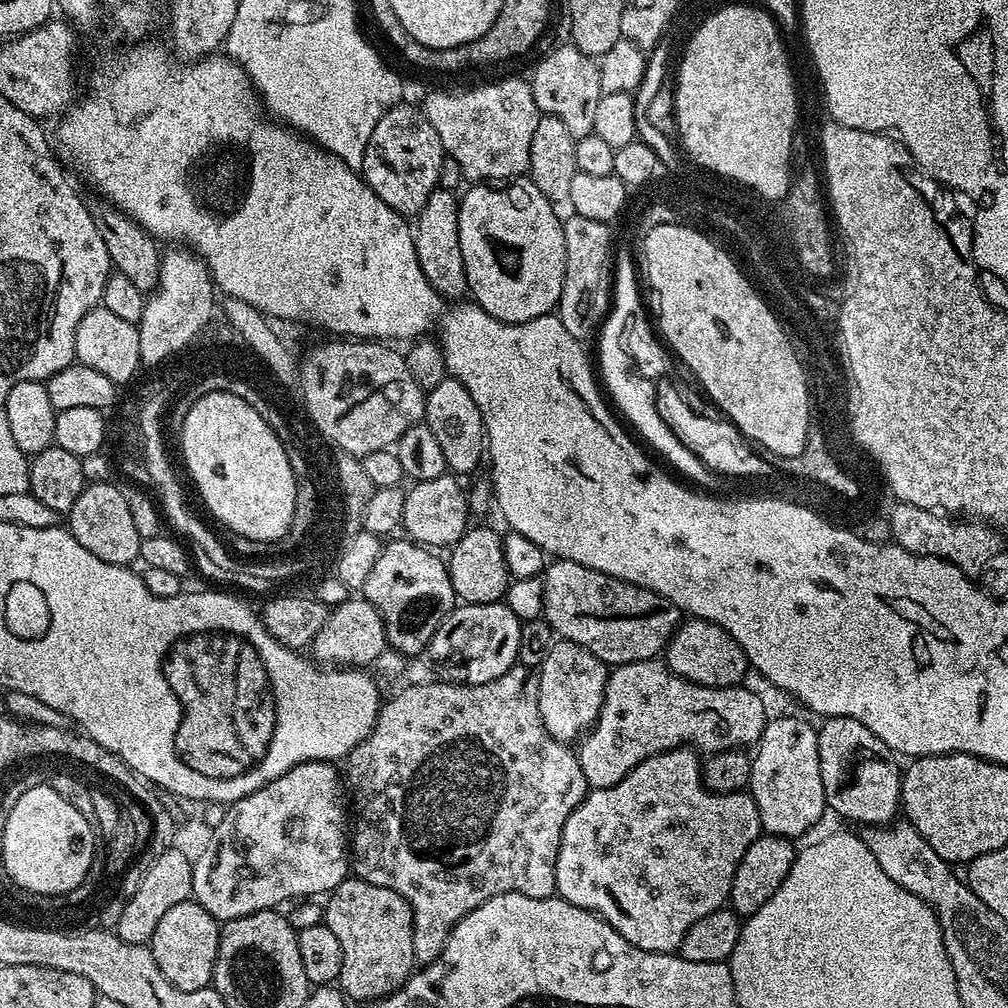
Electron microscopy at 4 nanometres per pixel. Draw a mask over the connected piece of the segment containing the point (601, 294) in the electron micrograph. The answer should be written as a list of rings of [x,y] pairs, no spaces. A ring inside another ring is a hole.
[[[575,214],[569,215],[569,217],[569,220],[563,221],[564,237],[566,238],[566,274],[562,282],[558,315],[562,326],[566,326],[566,330],[570,330],[574,339],[588,342],[588,339],[592,340],[599,333],[601,325],[612,307],[614,275],[612,243],[614,243],[614,236],[606,231],[606,226],[602,221],[595,221]]]

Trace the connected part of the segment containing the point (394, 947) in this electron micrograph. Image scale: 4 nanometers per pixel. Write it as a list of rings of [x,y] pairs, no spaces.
[[[349,878],[334,889],[327,897],[328,905],[322,908],[323,923],[328,925],[342,946],[342,970],[338,988],[349,1001],[378,1000],[389,996],[395,988],[406,983],[417,967],[414,958],[414,926],[412,925],[412,905],[402,898],[402,894],[394,894],[394,890],[386,890],[386,886],[374,886],[359,878]]]

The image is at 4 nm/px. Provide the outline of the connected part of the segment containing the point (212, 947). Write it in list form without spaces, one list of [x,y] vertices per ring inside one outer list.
[[[192,898],[166,910],[150,941],[154,962],[158,962],[158,970],[166,974],[166,982],[178,986],[178,990],[202,990],[209,987],[218,958],[221,927],[221,921]]]

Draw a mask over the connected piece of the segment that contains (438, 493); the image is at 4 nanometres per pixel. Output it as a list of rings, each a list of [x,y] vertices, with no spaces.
[[[445,474],[438,478],[426,478],[415,481],[404,494],[402,506],[402,528],[415,543],[423,544],[429,550],[451,549],[452,545],[462,538],[462,534],[470,527],[470,496],[455,475]]]

